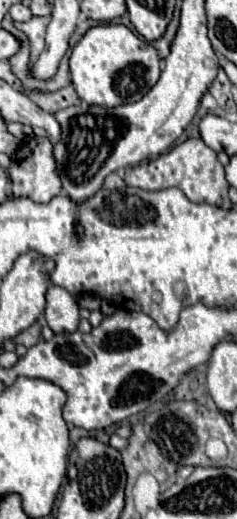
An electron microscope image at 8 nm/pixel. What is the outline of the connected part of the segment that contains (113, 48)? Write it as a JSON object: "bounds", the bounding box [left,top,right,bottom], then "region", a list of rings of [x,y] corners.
{"bounds":[70,24,160,106],"region":[[[124,24],[92,26],[74,46],[70,56],[72,84],[80,100],[96,106],[138,102],[160,78],[160,56],[152,42],[134,34]]]}

